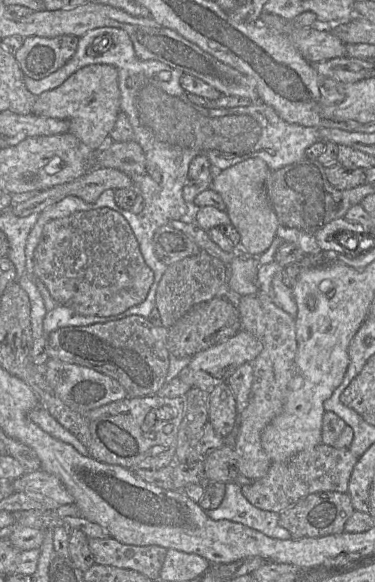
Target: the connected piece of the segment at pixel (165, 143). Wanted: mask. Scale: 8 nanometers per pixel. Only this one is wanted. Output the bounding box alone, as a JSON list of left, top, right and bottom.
[17,27,319,339]

